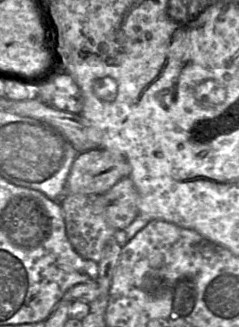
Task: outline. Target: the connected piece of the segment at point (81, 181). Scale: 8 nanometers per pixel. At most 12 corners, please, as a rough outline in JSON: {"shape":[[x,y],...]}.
{"shape":[[81,152],[63,197],[101,195],[129,173],[121,155]]}

